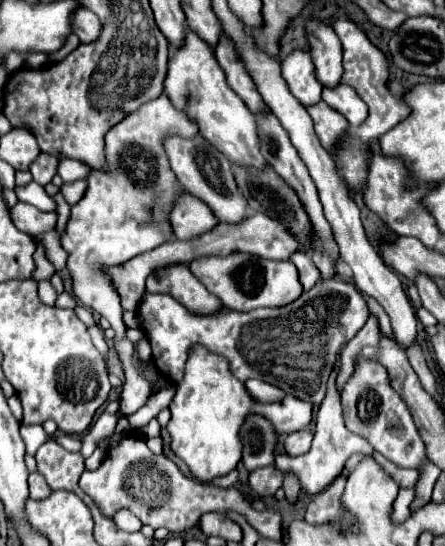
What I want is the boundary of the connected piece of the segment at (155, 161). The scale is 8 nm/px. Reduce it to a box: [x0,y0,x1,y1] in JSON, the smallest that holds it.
[62,94,198,338]

